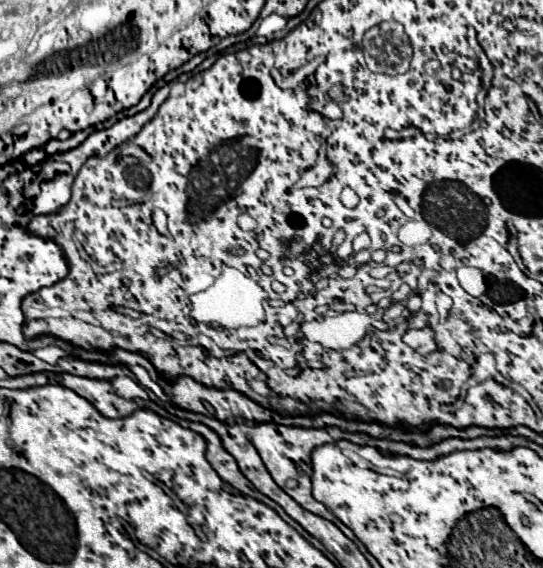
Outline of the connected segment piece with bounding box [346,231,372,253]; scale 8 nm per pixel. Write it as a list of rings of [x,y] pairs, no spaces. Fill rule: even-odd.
[[[354,231],[354,238],[346,238],[346,240],[350,240],[353,243],[353,252],[356,253],[371,247],[370,235],[372,235],[372,231],[368,231],[368,233],[356,233],[356,231]]]

